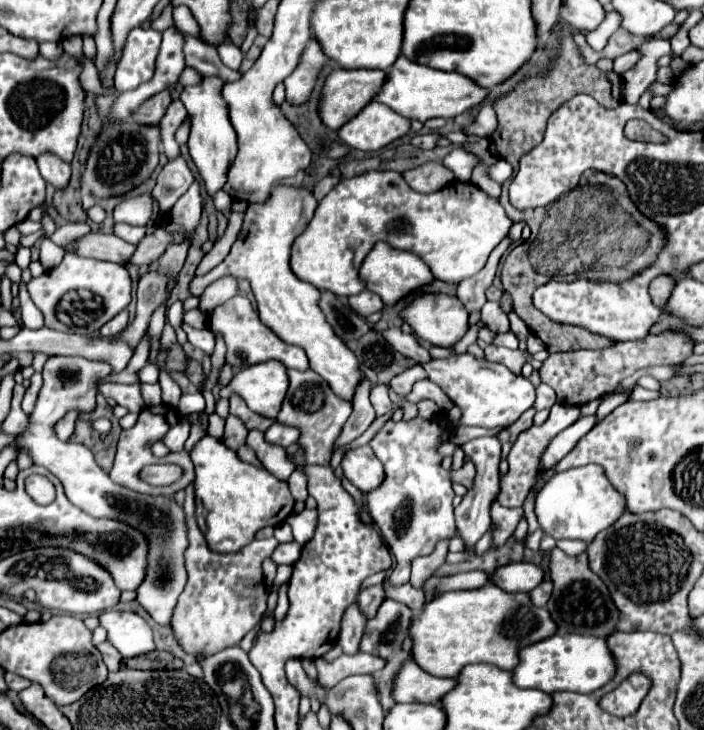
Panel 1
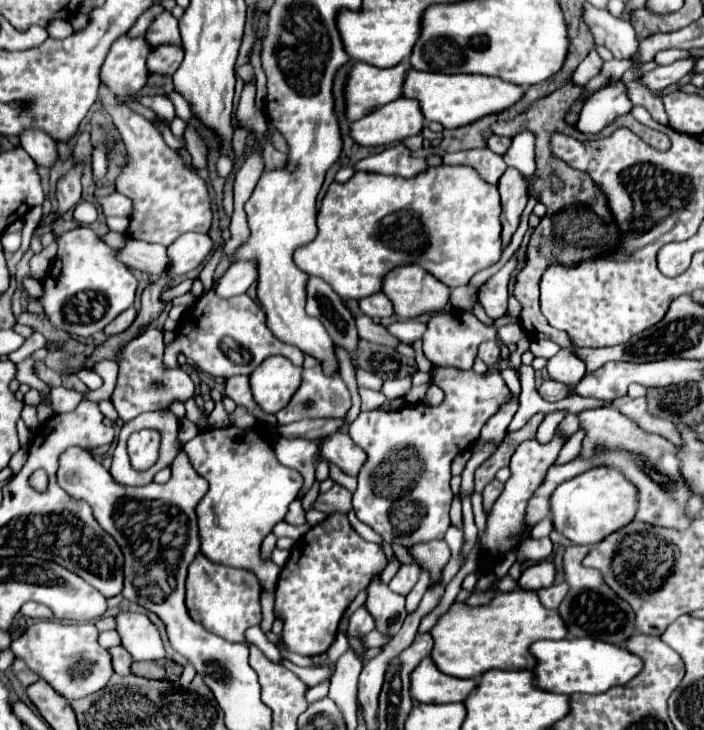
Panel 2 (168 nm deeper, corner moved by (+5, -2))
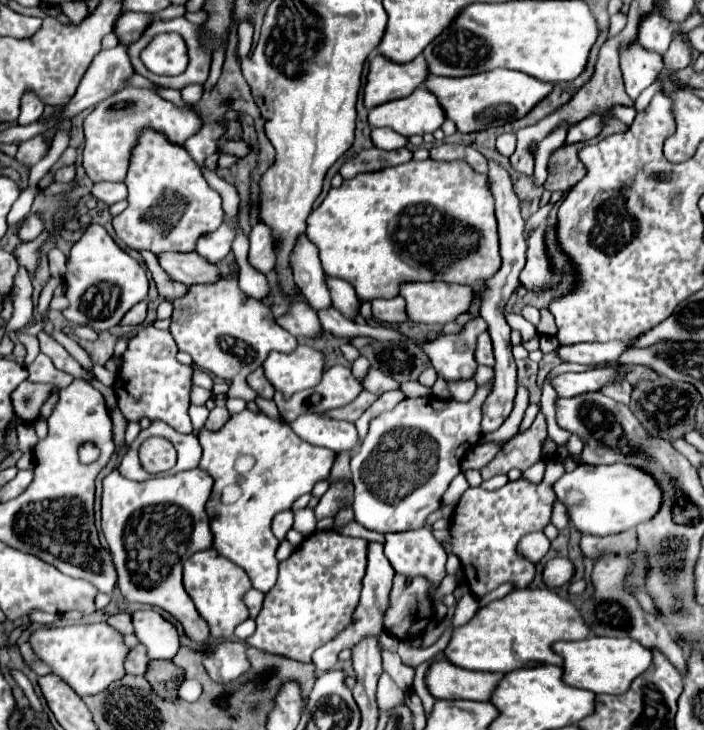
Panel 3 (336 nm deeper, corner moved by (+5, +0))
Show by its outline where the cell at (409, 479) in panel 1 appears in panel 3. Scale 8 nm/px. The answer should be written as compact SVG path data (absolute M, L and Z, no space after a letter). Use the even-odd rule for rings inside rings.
M492 384L480 386L470 402L456 402L456 400L438 400L434 396L426 398L404 398L396 404L394 410L382 412L370 422L370 430L366 440L362 442L360 450L352 454L352 480L356 486L354 492L354 520L360 522L368 530L376 532L404 532L422 528L426 518L440 508L442 494L450 486L452 478L460 474L460 460L466 456L472 444L480 442L480 408L484 398L490 394ZM410 492L406 498L400 496ZM376 494L388 494L388 500Z

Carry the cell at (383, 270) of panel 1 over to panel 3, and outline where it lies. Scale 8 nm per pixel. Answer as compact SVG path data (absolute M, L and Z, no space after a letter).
M410 282L402 284L400 296L406 300L406 312L412 322L448 324L474 304L472 286L446 282Z

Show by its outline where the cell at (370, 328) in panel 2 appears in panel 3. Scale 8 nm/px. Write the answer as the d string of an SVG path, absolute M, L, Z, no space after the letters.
M324 276L326 286L330 290L330 298L332 304L346 316L346 318L354 318L358 314L358 296L354 292L352 286L348 286L346 280L340 278L332 278L332 276Z

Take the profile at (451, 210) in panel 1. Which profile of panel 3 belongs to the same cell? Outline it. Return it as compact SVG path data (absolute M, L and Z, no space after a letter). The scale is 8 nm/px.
M410 160L396 168L358 174L356 178L344 180L340 188L332 188L324 202L310 212L306 234L320 250L324 272L348 280L360 300L398 296L400 284L406 282L442 280L476 284L500 270L494 200L488 190L488 178L460 160Z

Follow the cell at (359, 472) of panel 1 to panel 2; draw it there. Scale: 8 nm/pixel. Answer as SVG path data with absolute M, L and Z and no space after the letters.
M334 432L324 438L322 458L336 464L344 474L356 476L360 474L360 466L364 466L366 454L352 442L352 438L348 438L348 434Z

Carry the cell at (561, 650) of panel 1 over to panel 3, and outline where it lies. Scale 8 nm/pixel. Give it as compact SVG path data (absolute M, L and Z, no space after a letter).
M590 636L576 642L556 642L554 650L564 658L564 680L570 686L606 692L606 694L624 694L632 680L648 670L652 664L652 652L644 648L638 640L628 638L600 638Z

